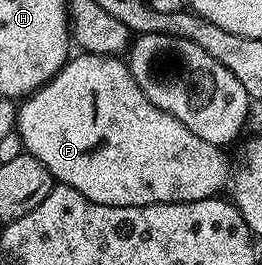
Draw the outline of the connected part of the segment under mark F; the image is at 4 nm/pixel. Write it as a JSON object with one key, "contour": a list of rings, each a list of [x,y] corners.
{"contour":[[[75,54],[48,84],[22,101],[19,136],[26,155],[37,158],[58,183],[85,194],[89,202],[136,208],[146,204],[184,204],[210,200],[231,180],[231,164],[220,145],[197,138],[173,114],[153,106],[137,86],[130,67],[122,59],[97,54]]]}

